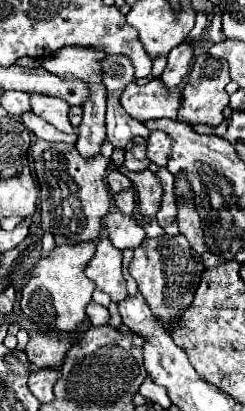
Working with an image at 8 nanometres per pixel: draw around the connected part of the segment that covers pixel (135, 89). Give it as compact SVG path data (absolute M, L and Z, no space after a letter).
M154 78L146 84L130 82L120 96L120 104L134 120L144 122L144 120L154 120L156 116L176 118L180 98L182 98L180 88L168 90L158 78Z

